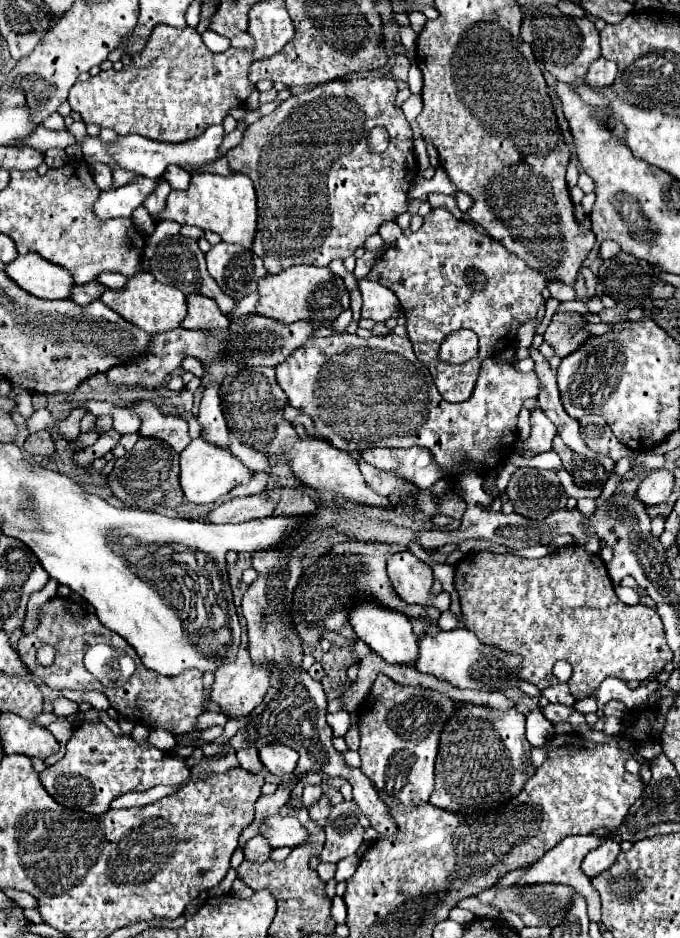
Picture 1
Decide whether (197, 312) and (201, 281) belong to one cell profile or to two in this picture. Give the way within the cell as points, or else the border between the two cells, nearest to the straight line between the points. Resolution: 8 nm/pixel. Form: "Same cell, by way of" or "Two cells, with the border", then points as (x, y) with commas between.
Two cells, with the border (186, 296), (190, 293), (195, 293), (211, 297), (216, 301), (218, 307), (229, 316)

